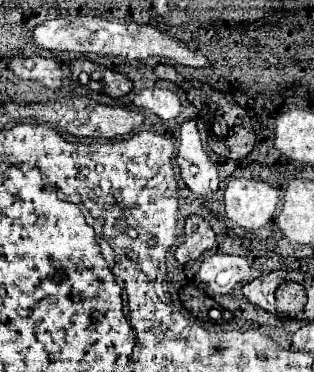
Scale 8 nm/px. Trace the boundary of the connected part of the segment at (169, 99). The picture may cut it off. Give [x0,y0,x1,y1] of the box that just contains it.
[134,89,180,121]

